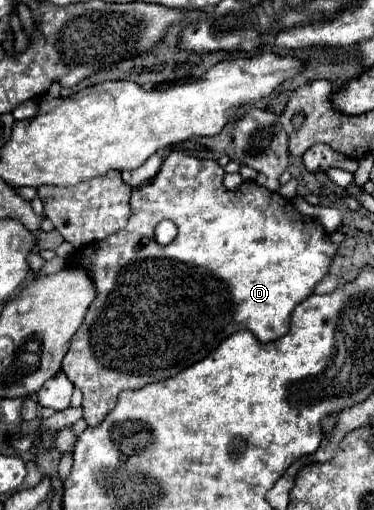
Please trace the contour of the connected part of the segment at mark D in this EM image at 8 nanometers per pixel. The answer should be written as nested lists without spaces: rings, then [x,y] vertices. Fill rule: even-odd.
[[[174,150],[164,160],[164,164],[162,164],[162,168],[160,168],[160,172],[156,174],[154,180],[146,182],[146,186],[140,186],[132,192],[132,198],[130,198],[132,216],[128,220],[128,226],[124,230],[108,236],[106,240],[92,242],[92,244],[82,246],[82,248],[78,248],[70,254],[68,264],[72,268],[88,270],[92,274],[92,280],[94,280],[94,286],[96,286],[96,298],[94,298],[92,306],[88,308],[82,326],[72,336],[70,350],[68,350],[68,354],[64,356],[64,362],[62,362],[62,372],[84,394],[82,408],[84,408],[84,420],[88,422],[88,426],[98,426],[106,418],[106,414],[116,406],[116,398],[122,390],[138,390],[138,388],[144,388],[146,384],[160,382],[160,380],[176,376],[184,368],[206,358],[224,338],[228,338],[228,334],[234,334],[238,330],[250,330],[260,342],[278,340],[290,328],[290,314],[292,314],[294,306],[298,306],[302,300],[306,300],[312,294],[316,282],[320,282],[326,276],[328,266],[332,264],[332,256],[336,254],[338,246],[332,244],[326,238],[326,230],[316,218],[302,216],[290,200],[282,198],[276,192],[266,190],[264,186],[258,186],[256,182],[244,182],[236,192],[228,192],[222,184],[222,178],[224,178],[224,170],[216,160],[200,160],[200,158],[182,154],[180,150]],[[164,218],[172,220],[178,226],[178,236],[168,246],[160,246],[154,240],[154,228]]]

